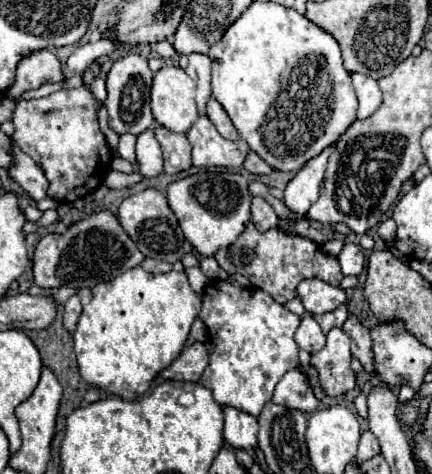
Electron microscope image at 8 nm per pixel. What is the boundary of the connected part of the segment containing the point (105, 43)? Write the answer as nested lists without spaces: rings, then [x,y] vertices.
[[[102,37],[102,39],[96,41],[96,43],[82,45],[82,47],[74,49],[72,55],[68,57],[68,61],[66,61],[66,65],[64,65],[64,73],[76,73],[76,75],[78,75],[78,73],[84,73],[84,69],[86,69],[92,61],[108,55],[108,53],[114,51],[114,49],[118,49],[118,43],[112,41],[112,39],[108,39],[108,37]]]

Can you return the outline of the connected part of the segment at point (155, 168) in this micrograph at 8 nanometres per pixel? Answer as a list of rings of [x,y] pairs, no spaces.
[[[146,129],[144,133],[138,135],[136,155],[138,155],[138,163],[140,163],[140,173],[144,177],[154,177],[154,175],[162,173],[160,143],[156,141],[156,135],[152,129]]]

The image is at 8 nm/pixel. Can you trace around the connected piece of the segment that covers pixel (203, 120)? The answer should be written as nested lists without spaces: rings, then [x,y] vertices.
[[[200,117],[186,135],[192,143],[192,165],[196,167],[240,169],[250,153],[250,145],[244,139],[228,141],[220,137],[208,117]]]

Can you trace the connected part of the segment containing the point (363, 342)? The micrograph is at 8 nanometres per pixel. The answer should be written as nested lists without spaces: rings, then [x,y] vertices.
[[[350,315],[344,323],[344,331],[352,337],[352,355],[364,365],[368,375],[374,375],[374,357],[372,357],[372,337],[364,323],[356,315]]]

